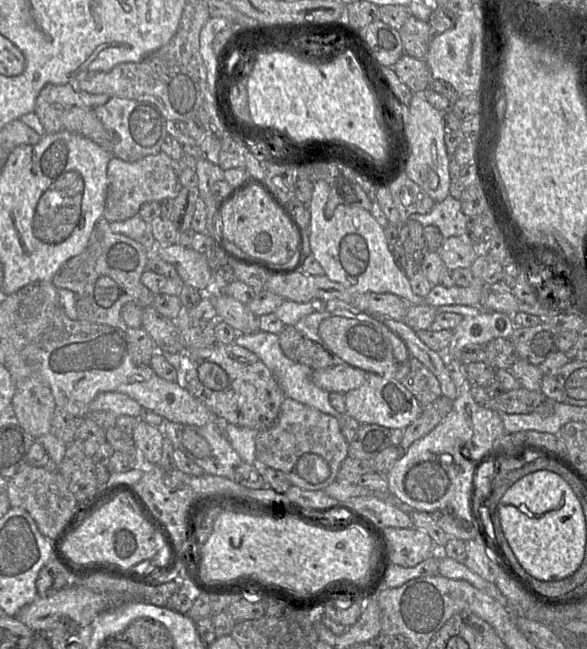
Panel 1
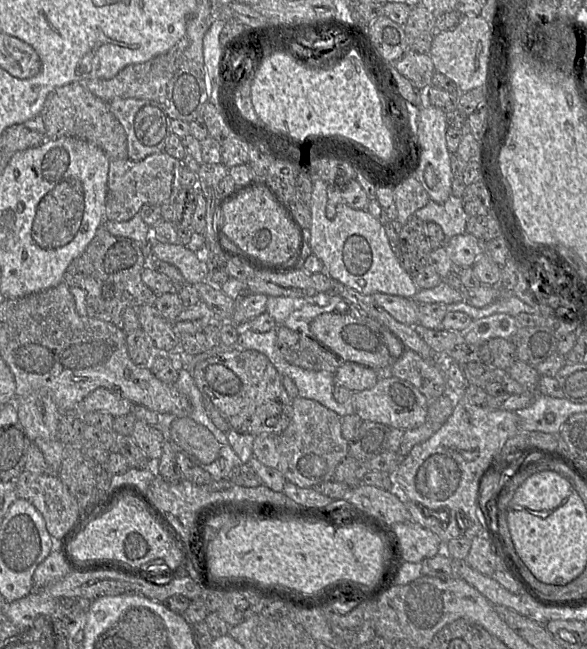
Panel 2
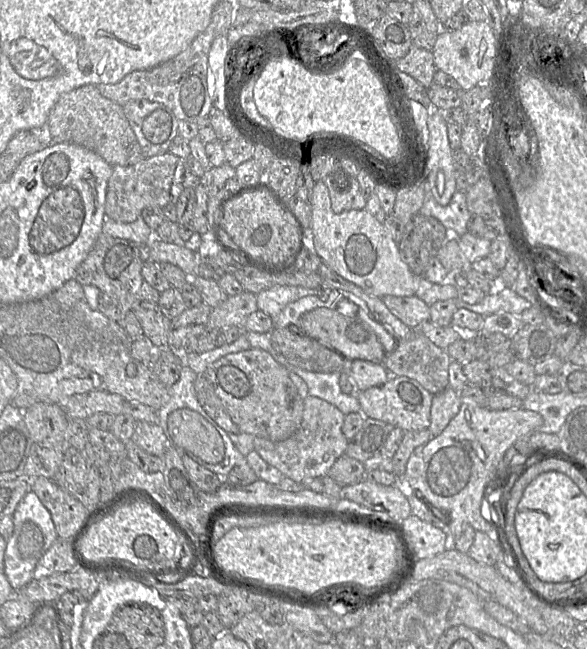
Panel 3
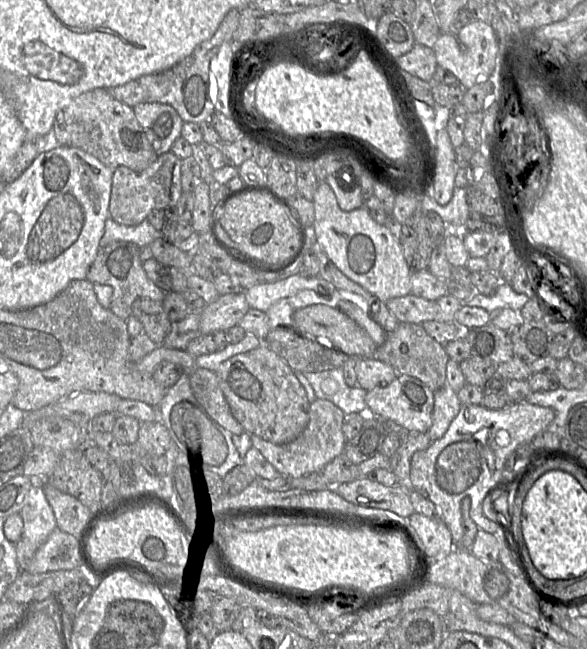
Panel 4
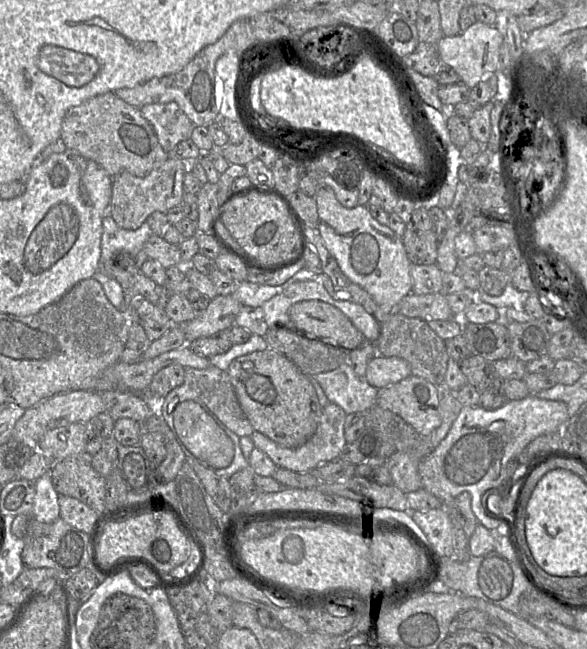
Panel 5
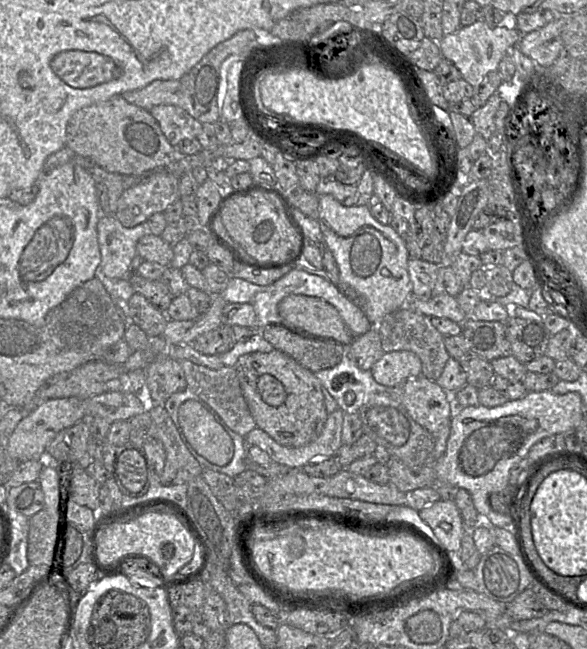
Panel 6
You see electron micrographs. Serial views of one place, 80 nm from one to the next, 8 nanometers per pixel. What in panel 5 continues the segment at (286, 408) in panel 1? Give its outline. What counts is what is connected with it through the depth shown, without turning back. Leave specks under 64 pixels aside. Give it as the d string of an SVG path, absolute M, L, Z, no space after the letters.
M330 402L322 409L321 418L315 433L307 442L297 448L281 446L258 431L254 431L251 438L255 447L267 454L277 467L294 472L310 472L322 463L340 457L340 454L346 445L344 433L346 415L347 414L340 406Z

